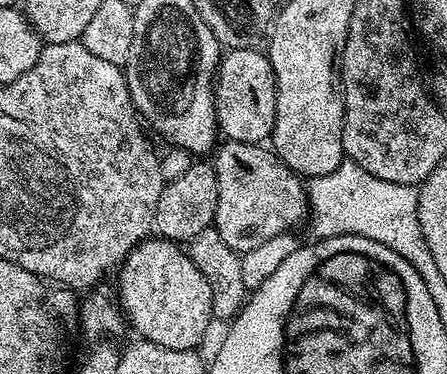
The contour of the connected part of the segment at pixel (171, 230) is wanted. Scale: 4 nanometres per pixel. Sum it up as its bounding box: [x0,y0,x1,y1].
[153,160,219,244]

